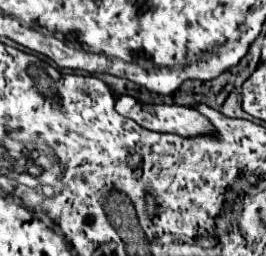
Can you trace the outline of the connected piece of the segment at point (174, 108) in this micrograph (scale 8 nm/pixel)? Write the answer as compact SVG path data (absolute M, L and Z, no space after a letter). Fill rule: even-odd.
M120 95L116 99L116 109L140 123L146 129L160 133L176 133L182 137L196 137L200 133L212 133L210 121L204 115L196 113L196 109L186 105L152 105L148 107L134 99L132 95Z

